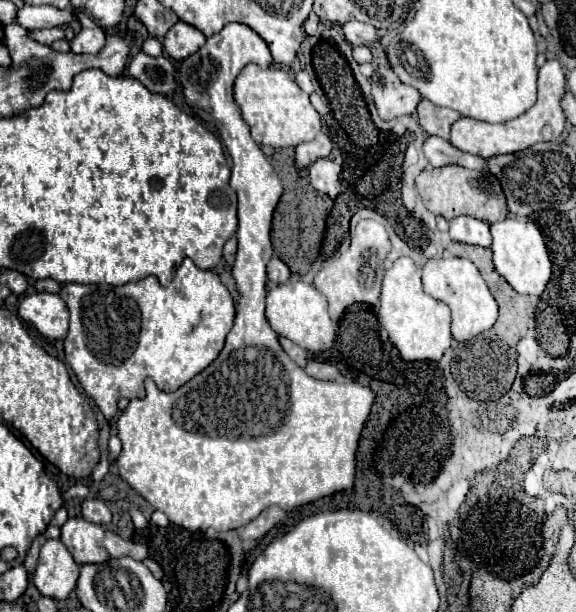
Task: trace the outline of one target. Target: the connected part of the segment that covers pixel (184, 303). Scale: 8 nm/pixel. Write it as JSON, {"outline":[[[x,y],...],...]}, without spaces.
{"outline":[[[184,258],[168,286],[162,286],[156,276],[146,276],[122,286],[62,284],[60,296],[70,308],[70,328],[64,338],[64,360],[106,420],[116,414],[116,402],[120,396],[128,400],[144,396],[146,376],[152,376],[160,390],[174,392],[210,366],[224,348],[226,334],[232,330],[236,316],[234,300],[228,288],[220,282],[220,276],[212,270],[198,268],[190,258]]]}

